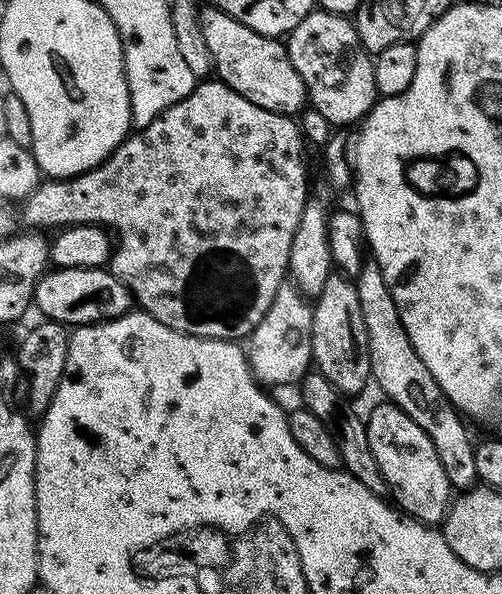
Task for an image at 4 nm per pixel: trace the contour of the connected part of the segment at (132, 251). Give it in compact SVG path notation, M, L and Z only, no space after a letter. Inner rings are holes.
M204 79L195 84L185 98L172 105L170 116L172 122L168 125L168 133L133 132L125 137L121 145L98 167L77 177L41 180L36 189L25 197L19 206L20 217L28 224L25 226L32 231L49 231L48 229L55 230L57 227L69 225L99 225L109 230L116 229L110 272L131 291L133 302L143 312L158 319L158 323L191 337L205 337L219 341L246 339L252 334L254 327L262 323L262 315L270 311L270 303L274 303L278 287L285 284L290 243L294 243L294 231L298 231L302 211L308 205L310 190L308 190L308 169L304 166L304 137L300 134L299 127L292 122L295 120L291 116L266 111L266 107L258 107L258 103L242 99L238 91L234 91L225 81L219 79Z

